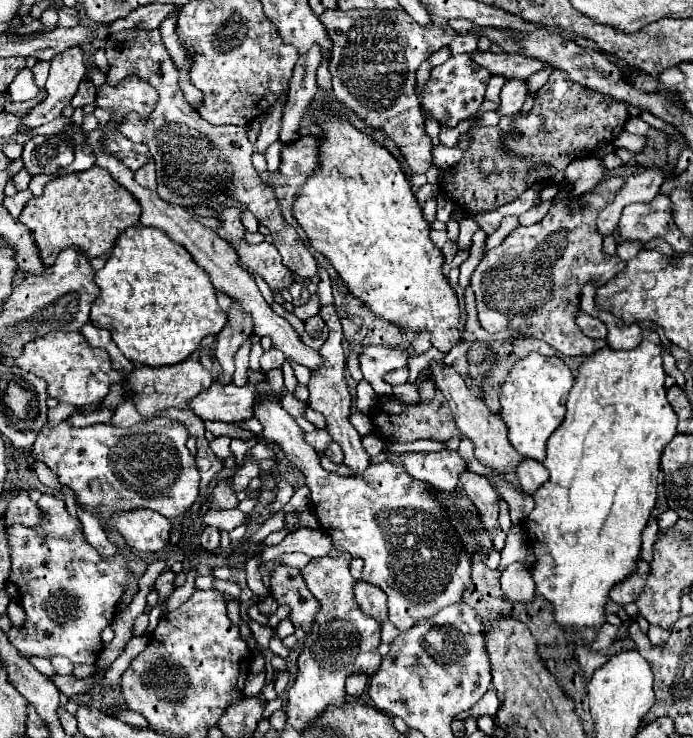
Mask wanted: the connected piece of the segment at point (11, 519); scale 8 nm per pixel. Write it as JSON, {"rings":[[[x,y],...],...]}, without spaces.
{"rings":[[[20,491],[17,495],[8,503],[8,509],[4,511],[4,517],[6,517],[6,523],[20,523],[20,525],[38,525],[38,521],[42,521],[42,509],[40,509],[37,503],[34,503],[29,498],[27,491]]]}

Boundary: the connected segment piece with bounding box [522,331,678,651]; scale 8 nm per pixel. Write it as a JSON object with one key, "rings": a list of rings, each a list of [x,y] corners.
{"rings":[[[644,331],[644,339],[642,343],[632,349],[632,351],[612,351],[608,347],[596,351],[594,355],[586,357],[586,361],[580,365],[576,381],[568,393],[568,403],[566,403],[566,417],[562,421],[562,425],[550,435],[550,441],[546,445],[546,459],[542,461],[544,467],[550,471],[550,479],[546,483],[542,483],[534,493],[534,509],[532,513],[524,519],[522,527],[526,527],[526,535],[534,547],[534,557],[536,563],[532,567],[528,567],[534,583],[536,583],[536,593],[542,595],[550,605],[552,605],[552,615],[554,621],[562,627],[566,639],[568,639],[568,649],[576,651],[576,637],[582,639],[584,649],[590,649],[590,643],[594,641],[594,635],[598,633],[598,629],[604,625],[606,621],[606,603],[608,603],[608,593],[610,589],[614,589],[614,585],[626,581],[626,577],[630,573],[634,573],[634,565],[638,565],[640,561],[640,553],[642,553],[642,531],[650,519],[650,513],[656,505],[656,477],[660,473],[660,455],[662,449],[666,447],[666,443],[672,441],[672,437],[676,435],[676,413],[670,407],[668,399],[666,399],[666,387],[664,387],[664,369],[662,369],[662,349],[660,349],[660,339],[654,331]]]}

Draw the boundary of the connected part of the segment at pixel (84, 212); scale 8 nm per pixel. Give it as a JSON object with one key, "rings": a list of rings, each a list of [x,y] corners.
{"rings":[[[92,167],[88,171],[60,175],[46,183],[44,193],[30,199],[18,219],[30,229],[40,249],[42,263],[50,267],[64,247],[80,249],[90,259],[108,255],[118,235],[138,223],[140,203],[128,193],[128,189],[118,185],[106,169]]]}

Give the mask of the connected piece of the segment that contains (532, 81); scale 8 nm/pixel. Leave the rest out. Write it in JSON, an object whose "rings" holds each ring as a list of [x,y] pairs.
{"rings":[[[547,66],[543,70],[540,70],[527,78],[528,87],[530,87],[531,91],[538,91],[541,87],[543,87],[547,81],[548,77],[554,69],[551,66]]]}

